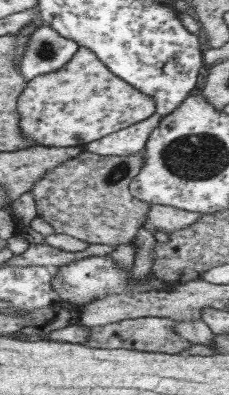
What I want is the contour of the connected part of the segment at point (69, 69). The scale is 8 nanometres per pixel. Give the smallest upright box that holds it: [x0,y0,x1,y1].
[16,47,155,147]

